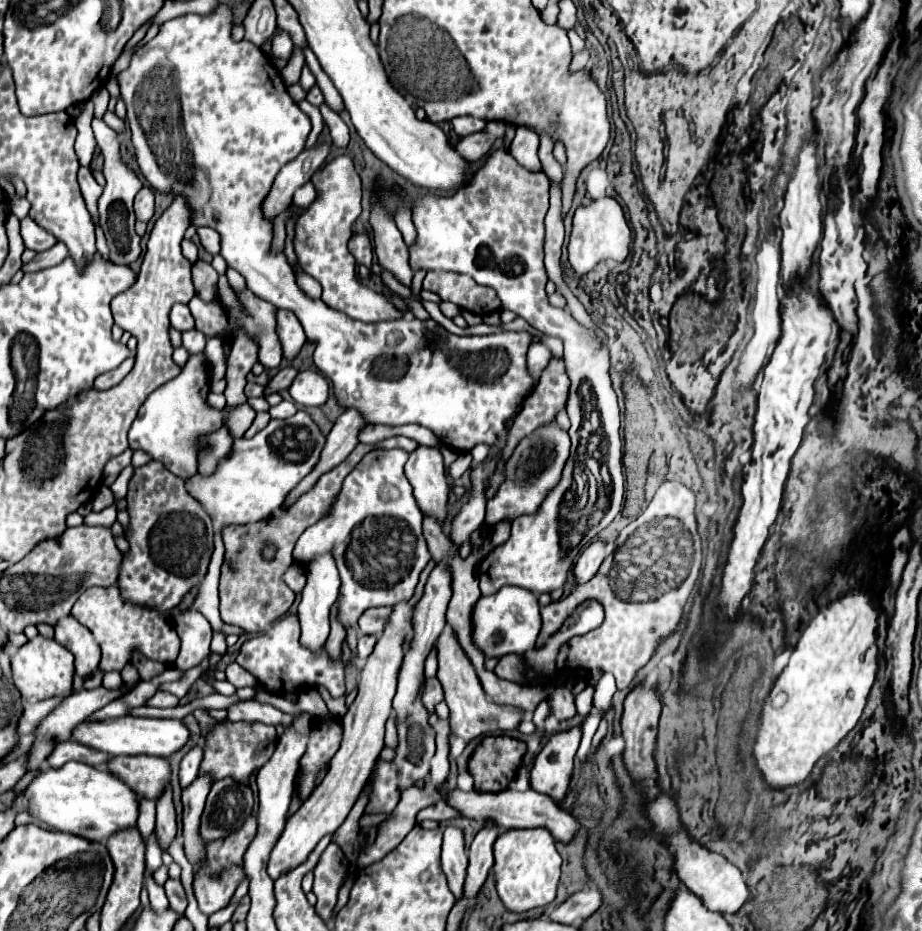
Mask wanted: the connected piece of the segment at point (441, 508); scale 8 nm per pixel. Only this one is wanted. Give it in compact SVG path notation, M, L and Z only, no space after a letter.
M418 445L406 461L406 477L414 487L414 497L422 513L430 513L442 523L446 517L448 483L444 477L440 449Z

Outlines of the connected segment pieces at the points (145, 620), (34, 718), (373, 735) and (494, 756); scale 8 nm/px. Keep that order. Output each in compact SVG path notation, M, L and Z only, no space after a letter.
M118 585L86 589L78 597L72 609L72 615L92 631L96 643L102 649L98 671L104 671L104 673L122 671L132 661L134 651L140 651L144 657L152 661L160 661L168 667L176 663L176 657L180 651L180 637L170 625L166 613L154 607L132 603L130 599L122 597L122 591Z
M66 695L50 697L46 701L24 701L24 715L22 715L22 721L18 723L18 731L24 735L24 733L32 733L34 729L38 729L42 719L48 717L50 711L54 711L64 699Z
M402 601L392 607L384 633L378 639L374 651L370 653L370 657L366 659L360 671L358 695L354 703L348 707L346 715L342 717L342 725L344 725L342 745L338 753L334 755L334 759L330 761L330 769L326 777L322 779L322 783L318 785L318 789L314 789L314 793L302 803L302 807L286 823L286 829L282 837L278 839L278 845L274 847L274 853L270 855L270 861L268 861L270 879L278 879L282 873L288 873L290 869L306 861L312 849L318 845L318 841L324 835L332 835L344 823L362 787L366 785L372 773L372 767L376 763L376 757L380 749L384 747L384 725L392 711L392 699L394 699L396 685L398 685L398 673L400 673L402 659L406 653L404 649L406 635L410 635L414 627L414 609L416 605L412 605L410 601Z
M488 735L474 749L468 771L474 777L476 791L498 793L514 779L516 769L522 765L526 743L508 735Z

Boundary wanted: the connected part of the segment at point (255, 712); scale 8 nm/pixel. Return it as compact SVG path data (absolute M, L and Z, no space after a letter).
M242 701L228 709L230 721L244 721L244 723L264 723L272 727L288 729L294 725L294 715L288 715L272 705L262 705L258 701Z

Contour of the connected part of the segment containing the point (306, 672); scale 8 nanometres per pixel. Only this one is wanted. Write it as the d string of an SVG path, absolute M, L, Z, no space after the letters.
M284 615L278 619L272 629L264 631L258 637L250 637L242 643L240 653L236 657L236 663L248 669L258 683L270 691L272 695L288 695L288 693L300 693L310 687L322 685L330 691L332 697L342 697L346 693L344 683L344 661L342 655L338 659L332 659L328 655L326 647L320 647L318 651L306 649L300 643L300 619L298 615Z

